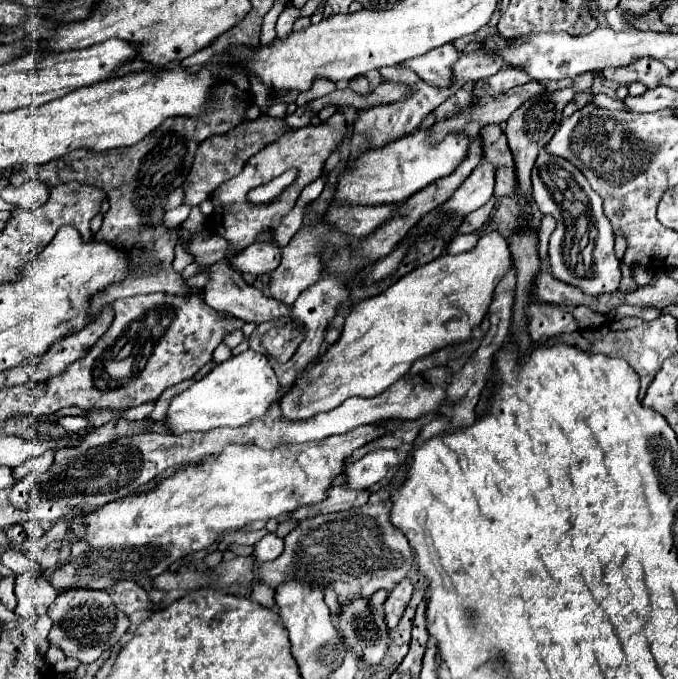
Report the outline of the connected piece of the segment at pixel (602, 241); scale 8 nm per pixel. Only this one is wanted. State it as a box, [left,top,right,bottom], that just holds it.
[533,149,621,295]

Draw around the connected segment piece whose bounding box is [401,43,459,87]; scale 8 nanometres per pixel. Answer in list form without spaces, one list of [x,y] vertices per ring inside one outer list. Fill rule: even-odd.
[[[447,43],[439,49],[429,51],[427,55],[403,61],[401,67],[415,71],[421,79],[427,83],[433,83],[437,87],[449,87],[451,85],[451,65],[459,59],[459,51],[453,43]]]

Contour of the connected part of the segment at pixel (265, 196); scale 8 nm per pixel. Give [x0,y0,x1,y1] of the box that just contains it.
[247,171,297,205]

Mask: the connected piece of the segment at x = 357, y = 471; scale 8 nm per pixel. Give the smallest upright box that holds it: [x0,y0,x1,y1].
[345,449,399,489]

